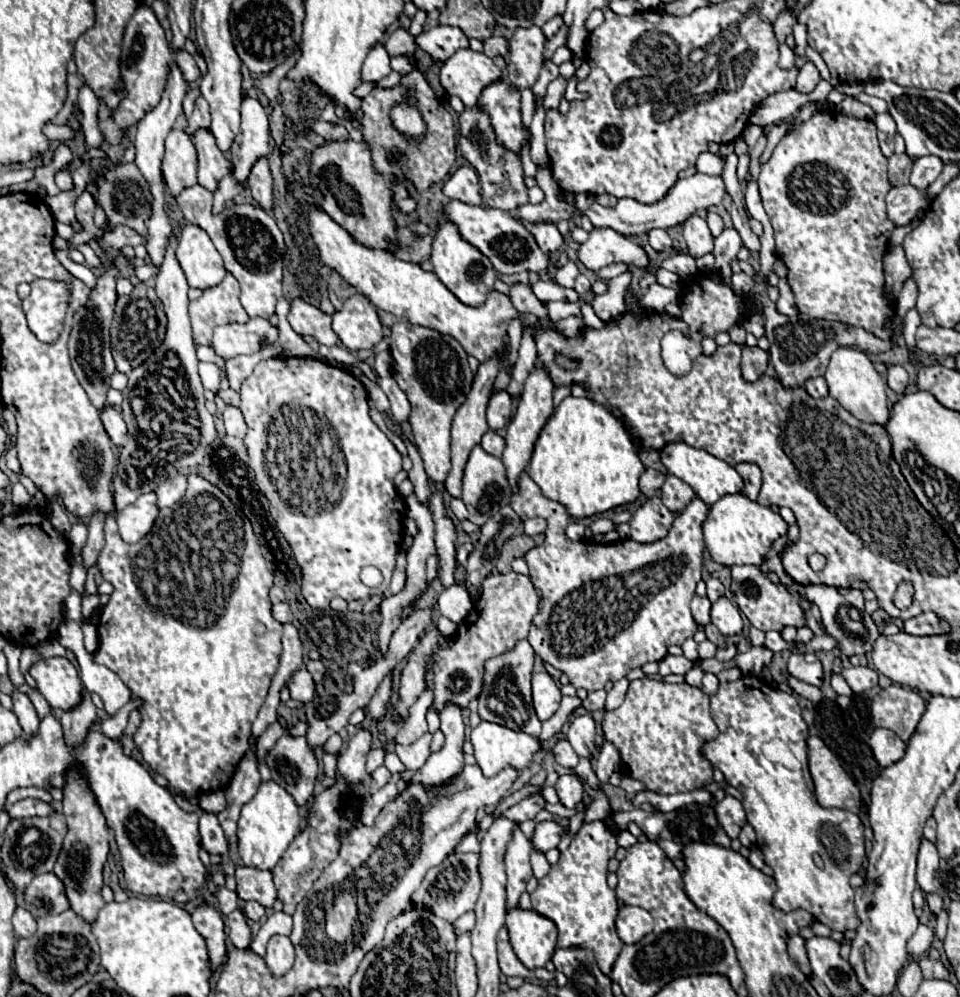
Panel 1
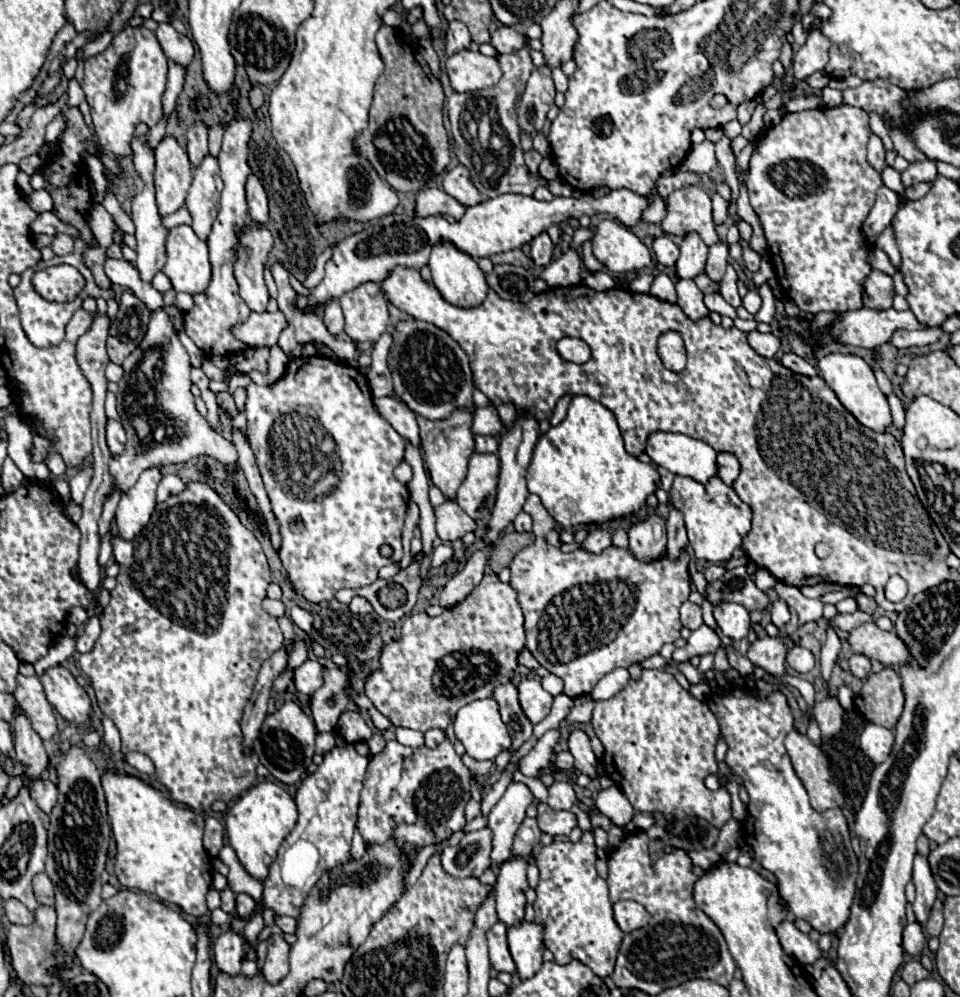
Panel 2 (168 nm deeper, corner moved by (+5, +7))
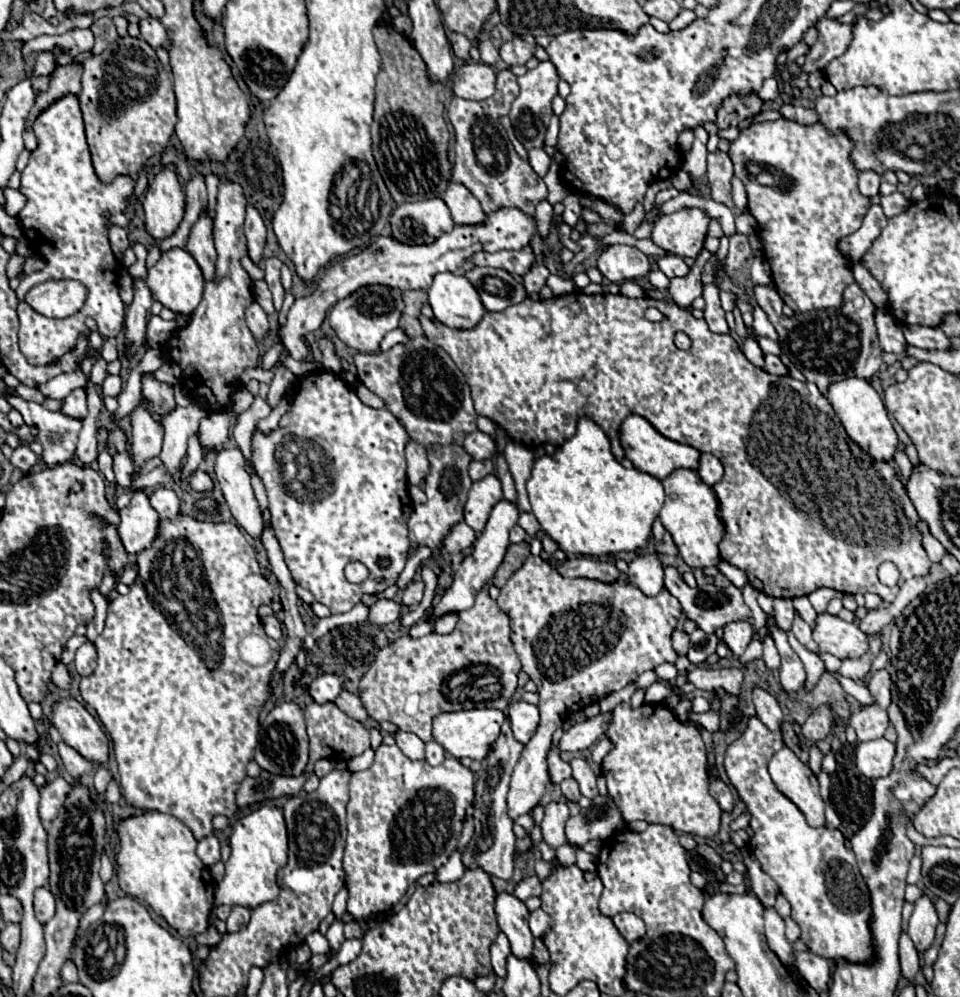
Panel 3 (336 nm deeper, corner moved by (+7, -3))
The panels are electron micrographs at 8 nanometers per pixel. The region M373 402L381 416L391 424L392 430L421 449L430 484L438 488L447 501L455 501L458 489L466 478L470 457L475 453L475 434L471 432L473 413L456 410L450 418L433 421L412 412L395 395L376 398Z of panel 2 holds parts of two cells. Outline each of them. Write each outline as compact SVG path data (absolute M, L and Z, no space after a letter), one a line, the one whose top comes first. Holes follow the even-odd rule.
M395 395L373 399L375 407L381 416L391 424L391 429L396 430L405 441L412 446L421 449L419 426L416 422L415 412L407 408L403 401L399 401Z
M456 410L445 420L427 420L415 414L419 426L421 451L431 485L438 488L447 501L455 501L458 489L464 482L469 460L475 453L475 434L471 432L473 413Z

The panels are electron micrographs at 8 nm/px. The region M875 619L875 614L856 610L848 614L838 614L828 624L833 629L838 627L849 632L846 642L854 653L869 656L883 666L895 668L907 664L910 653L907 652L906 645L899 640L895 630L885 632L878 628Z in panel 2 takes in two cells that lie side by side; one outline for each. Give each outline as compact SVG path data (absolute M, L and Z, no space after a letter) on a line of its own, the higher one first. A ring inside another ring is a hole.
M856 610L848 614L838 614L832 618L829 625L833 626L833 629L840 628L845 632L850 632L850 629L856 628L860 624L875 621L875 614L866 613L862 610Z
M875 621L860 624L850 629L849 634L846 642L854 653L869 656L883 666L899 667L910 659L906 645L899 640L895 630L885 632L876 626Z

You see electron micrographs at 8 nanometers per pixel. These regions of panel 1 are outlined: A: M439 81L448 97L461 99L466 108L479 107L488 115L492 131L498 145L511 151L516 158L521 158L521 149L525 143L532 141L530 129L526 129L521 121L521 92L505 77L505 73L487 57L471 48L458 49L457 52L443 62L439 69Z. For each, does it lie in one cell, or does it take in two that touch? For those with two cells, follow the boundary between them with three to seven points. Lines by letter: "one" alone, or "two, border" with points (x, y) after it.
A: two, border (504, 77), (493, 80), (480, 93), (476, 100), (476, 105)

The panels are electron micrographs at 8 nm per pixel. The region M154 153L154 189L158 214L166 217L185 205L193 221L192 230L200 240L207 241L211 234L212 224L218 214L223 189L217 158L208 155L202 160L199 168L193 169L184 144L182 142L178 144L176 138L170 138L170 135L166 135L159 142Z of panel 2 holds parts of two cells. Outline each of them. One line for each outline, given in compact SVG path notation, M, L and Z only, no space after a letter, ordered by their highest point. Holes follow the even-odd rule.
M166 135L155 150L154 189L158 214L166 217L185 205L193 167L184 144Z
M208 155L199 168L193 169L192 184L185 201L193 221L192 230L200 240L207 241L211 234L221 204L222 189L223 180L217 158Z

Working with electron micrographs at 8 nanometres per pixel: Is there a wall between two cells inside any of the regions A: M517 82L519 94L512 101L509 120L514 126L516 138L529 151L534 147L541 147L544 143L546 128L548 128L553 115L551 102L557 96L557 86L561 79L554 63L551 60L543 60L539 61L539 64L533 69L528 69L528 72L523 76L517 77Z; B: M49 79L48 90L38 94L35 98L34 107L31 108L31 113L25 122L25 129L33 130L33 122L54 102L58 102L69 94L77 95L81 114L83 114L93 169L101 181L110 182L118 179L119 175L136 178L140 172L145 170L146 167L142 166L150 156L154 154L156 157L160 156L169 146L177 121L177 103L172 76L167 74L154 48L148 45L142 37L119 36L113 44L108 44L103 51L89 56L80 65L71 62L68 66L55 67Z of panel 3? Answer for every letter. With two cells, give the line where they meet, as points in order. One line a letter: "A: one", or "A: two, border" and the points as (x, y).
A: one
B: two, border (80, 64), (80, 90), (78, 95)

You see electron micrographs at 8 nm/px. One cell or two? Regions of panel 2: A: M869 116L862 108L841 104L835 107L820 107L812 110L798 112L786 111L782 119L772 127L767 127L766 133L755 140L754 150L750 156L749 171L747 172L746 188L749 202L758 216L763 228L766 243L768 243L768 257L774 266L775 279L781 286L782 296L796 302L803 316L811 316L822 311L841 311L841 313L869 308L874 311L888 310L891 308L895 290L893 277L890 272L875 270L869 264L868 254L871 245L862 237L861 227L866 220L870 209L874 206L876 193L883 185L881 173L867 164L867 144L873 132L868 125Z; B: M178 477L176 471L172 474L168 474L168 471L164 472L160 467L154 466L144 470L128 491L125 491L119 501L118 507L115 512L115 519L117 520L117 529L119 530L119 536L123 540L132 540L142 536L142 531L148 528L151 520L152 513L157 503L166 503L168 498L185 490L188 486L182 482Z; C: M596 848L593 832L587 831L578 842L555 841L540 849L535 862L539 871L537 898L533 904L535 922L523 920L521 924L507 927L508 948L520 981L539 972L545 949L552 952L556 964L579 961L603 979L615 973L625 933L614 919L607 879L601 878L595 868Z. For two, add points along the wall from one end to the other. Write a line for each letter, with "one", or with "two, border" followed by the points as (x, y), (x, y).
A: two, border (873, 269), (861, 283), (861, 302), (863, 306)
B: two, border (164, 472), (156, 487), (157, 502)
C: two, border (534, 922), (542, 927), (542, 939), (545, 948)

